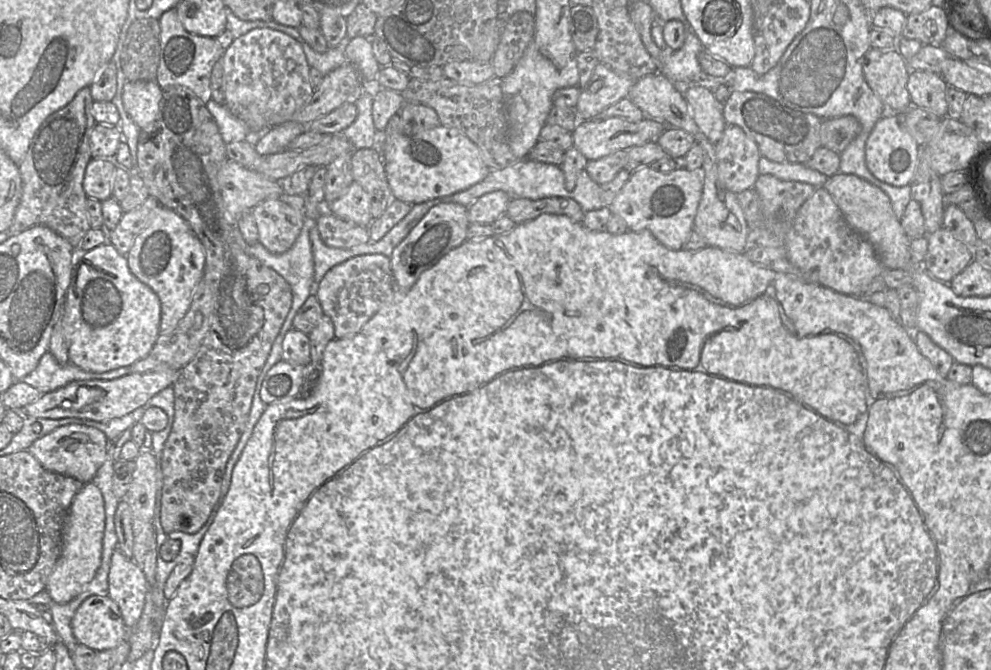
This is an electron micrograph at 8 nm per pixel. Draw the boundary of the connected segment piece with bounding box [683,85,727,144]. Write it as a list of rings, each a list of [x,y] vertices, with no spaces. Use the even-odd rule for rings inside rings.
[[[699,85],[690,86],[683,93],[683,97],[702,133],[711,143],[716,144],[727,126],[723,116],[723,104],[711,90]]]

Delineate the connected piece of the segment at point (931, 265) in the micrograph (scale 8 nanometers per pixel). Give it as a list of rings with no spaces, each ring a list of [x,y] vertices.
[[[945,227],[927,234],[926,237],[928,250],[923,266],[939,281],[949,284],[974,260],[969,247]]]

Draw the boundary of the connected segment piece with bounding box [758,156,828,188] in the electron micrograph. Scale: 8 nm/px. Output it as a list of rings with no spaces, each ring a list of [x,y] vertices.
[[[765,157],[759,159],[758,169],[760,174],[773,175],[784,181],[799,181],[823,187],[828,177],[816,170],[809,168],[804,163],[777,163]]]

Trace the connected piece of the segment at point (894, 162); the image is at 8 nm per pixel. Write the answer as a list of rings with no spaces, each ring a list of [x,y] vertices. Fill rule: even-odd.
[[[886,110],[886,114],[877,121],[866,141],[866,166],[877,179],[889,185],[910,185],[919,161],[920,149],[921,146],[903,126],[900,115]]]

